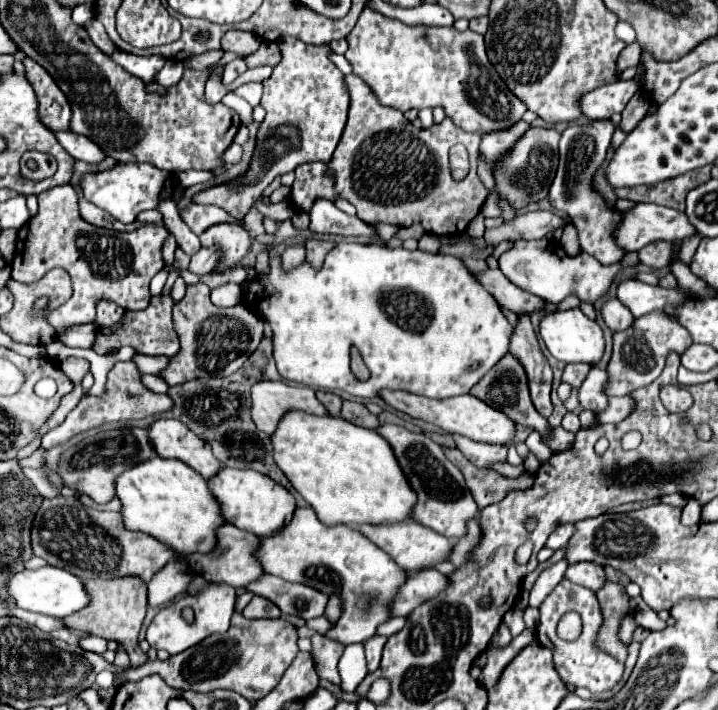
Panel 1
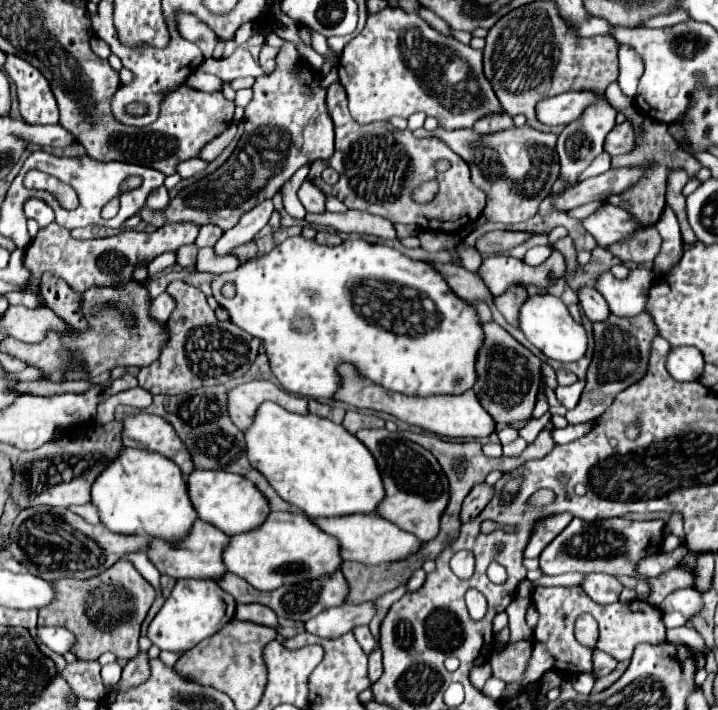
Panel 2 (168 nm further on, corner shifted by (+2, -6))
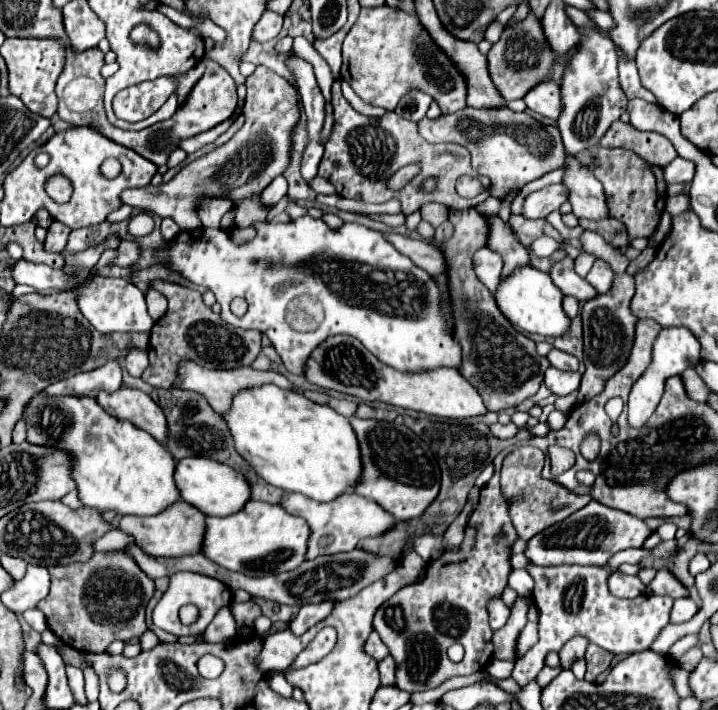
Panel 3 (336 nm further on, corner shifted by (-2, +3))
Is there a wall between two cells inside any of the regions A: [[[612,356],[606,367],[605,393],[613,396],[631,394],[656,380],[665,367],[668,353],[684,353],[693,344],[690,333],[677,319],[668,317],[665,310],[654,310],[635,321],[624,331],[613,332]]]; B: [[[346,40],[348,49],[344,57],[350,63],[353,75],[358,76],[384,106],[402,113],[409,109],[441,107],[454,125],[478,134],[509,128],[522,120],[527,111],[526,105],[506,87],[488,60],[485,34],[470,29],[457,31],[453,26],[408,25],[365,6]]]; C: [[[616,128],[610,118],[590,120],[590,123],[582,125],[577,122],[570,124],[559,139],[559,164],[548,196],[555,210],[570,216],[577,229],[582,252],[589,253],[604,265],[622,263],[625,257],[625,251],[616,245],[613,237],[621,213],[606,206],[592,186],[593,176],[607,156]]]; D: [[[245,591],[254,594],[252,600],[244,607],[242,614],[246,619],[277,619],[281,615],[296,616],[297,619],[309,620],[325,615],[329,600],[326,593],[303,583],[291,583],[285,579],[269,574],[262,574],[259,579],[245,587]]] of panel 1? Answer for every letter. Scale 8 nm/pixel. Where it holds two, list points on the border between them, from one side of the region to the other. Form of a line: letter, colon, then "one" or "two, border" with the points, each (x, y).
A: one
B: one
C: one
D: two, border (254, 595), (257, 594), (268, 598), (281, 614)

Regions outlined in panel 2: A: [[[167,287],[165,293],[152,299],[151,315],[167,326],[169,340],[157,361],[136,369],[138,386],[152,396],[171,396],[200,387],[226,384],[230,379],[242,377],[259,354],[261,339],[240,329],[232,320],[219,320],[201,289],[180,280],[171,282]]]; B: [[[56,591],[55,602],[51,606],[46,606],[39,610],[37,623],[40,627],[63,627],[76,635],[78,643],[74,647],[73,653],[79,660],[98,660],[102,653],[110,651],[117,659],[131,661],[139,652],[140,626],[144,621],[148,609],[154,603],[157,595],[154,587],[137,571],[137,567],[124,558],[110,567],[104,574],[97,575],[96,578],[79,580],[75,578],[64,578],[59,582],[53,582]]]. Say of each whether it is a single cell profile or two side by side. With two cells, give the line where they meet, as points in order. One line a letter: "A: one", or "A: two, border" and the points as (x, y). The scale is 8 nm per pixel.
A: two, border (166, 292), (175, 301), (175, 308), (165, 324)
B: one

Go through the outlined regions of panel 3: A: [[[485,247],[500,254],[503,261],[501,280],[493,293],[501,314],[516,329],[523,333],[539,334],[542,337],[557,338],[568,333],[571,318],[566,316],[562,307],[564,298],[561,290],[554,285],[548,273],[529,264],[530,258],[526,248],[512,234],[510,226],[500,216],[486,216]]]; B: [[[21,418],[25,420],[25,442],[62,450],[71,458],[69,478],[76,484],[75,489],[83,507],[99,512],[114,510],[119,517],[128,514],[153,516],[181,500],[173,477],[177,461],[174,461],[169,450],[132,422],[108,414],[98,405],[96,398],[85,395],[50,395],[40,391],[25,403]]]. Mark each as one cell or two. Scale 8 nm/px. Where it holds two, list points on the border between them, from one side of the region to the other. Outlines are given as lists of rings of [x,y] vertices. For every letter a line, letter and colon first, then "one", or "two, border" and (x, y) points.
A: two, border (528, 263), (518, 265), (510, 273), (501, 277)
B: one

